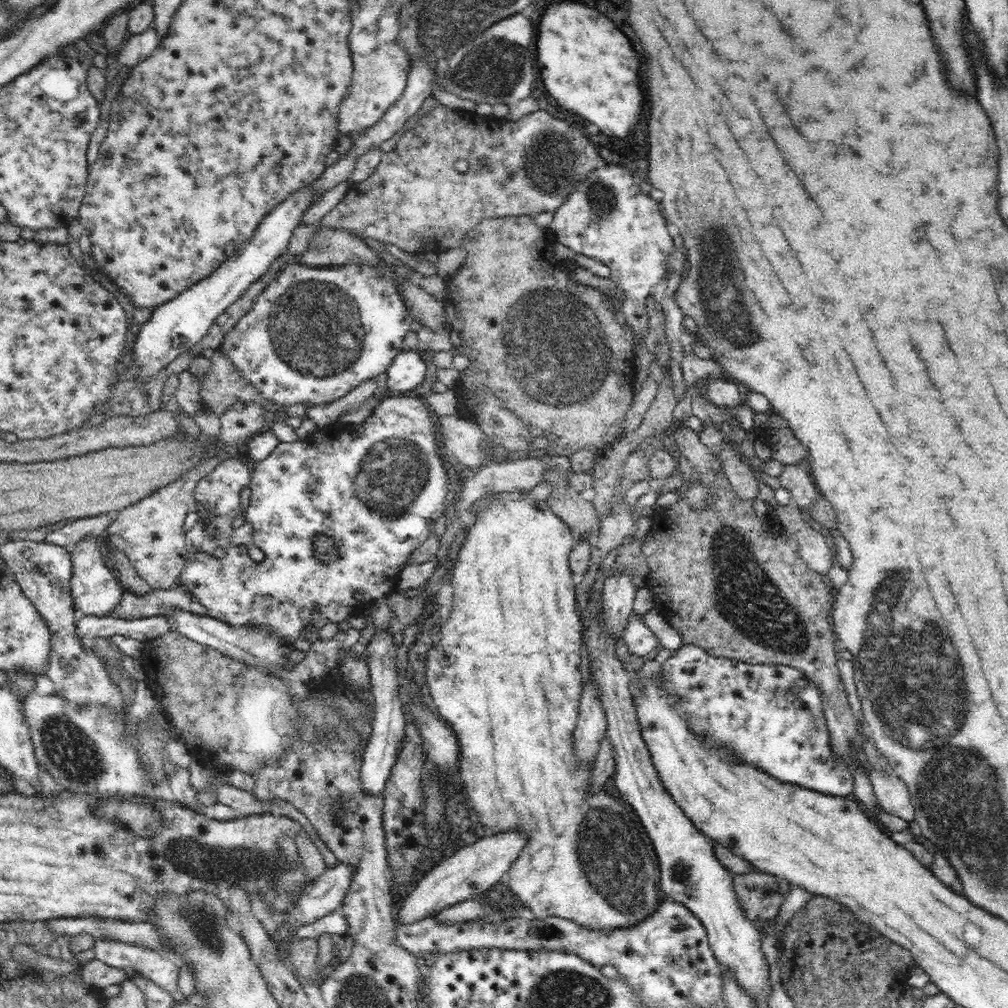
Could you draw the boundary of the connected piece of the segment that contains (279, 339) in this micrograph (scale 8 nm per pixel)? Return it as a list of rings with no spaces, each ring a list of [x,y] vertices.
[[[292,262],[290,266],[286,266],[282,272],[278,272],[274,276],[274,280],[266,286],[266,290],[258,296],[258,300],[254,302],[252,310],[242,316],[242,320],[228,332],[226,342],[222,344],[222,352],[224,356],[228,356],[228,360],[234,362],[234,366],[238,368],[240,376],[244,380],[248,380],[266,400],[272,400],[284,408],[290,408],[298,402],[302,404],[312,404],[312,406],[324,406],[330,404],[342,396],[348,396],[350,390],[354,390],[358,384],[366,382],[366,380],[376,380],[378,376],[386,376],[390,364],[394,362],[394,358],[402,352],[402,342],[406,340],[406,334],[410,332],[410,324],[414,322],[414,318],[410,316],[410,312],[406,310],[398,290],[386,280],[382,278],[378,272],[374,272],[372,268],[358,268],[358,266],[322,266],[322,268],[314,268],[308,264],[296,264]]]

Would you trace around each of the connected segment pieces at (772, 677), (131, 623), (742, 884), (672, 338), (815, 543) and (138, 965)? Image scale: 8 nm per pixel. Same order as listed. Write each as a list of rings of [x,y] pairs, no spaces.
[[[684,644],[682,648],[678,648],[674,652],[674,658],[670,658],[662,668],[664,668],[664,678],[668,680],[670,690],[676,692],[676,696],[678,696],[678,704],[680,704],[682,712],[688,714],[688,718],[692,720],[692,726],[696,728],[696,734],[700,734],[704,740],[708,740],[710,744],[726,746],[740,760],[754,764],[756,768],[760,768],[762,772],[774,776],[776,780],[780,780],[784,784],[810,788],[812,792],[824,792],[826,796],[842,796],[842,798],[850,796],[852,798],[854,774],[850,772],[850,768],[836,754],[832,754],[832,740],[830,740],[830,732],[828,732],[830,728],[828,728],[828,722],[826,722],[826,716],[824,716],[824,704],[822,704],[820,692],[810,686],[808,676],[802,674],[798,668],[792,668],[792,666],[786,666],[786,664],[754,664],[752,666],[752,664],[746,664],[746,662],[734,662],[730,658],[716,658],[714,654],[706,654],[704,650],[698,650],[694,644]]]
[[[108,614],[108,616],[84,616],[76,620],[74,628],[76,636],[86,644],[94,644],[96,638],[112,638],[114,634],[148,642],[166,634],[172,628],[172,624],[162,614],[150,618],[136,618],[136,620],[112,618]]]
[[[750,872],[734,878],[734,892],[744,916],[754,924],[756,920],[774,920],[790,890],[788,880],[780,880],[768,872]]]
[[[680,246],[676,248],[674,254],[668,256],[668,270],[672,270],[674,274],[668,278],[668,280],[662,280],[652,296],[658,300],[658,304],[662,304],[664,308],[664,314],[666,314],[666,340],[668,340],[668,348],[670,348],[670,360],[674,364],[682,364],[684,360],[684,344],[682,344],[682,334],[686,332],[684,330],[684,312],[680,310],[680,306],[676,304],[676,290],[682,282],[682,274],[684,274],[684,258],[680,254]]]
[[[794,504],[780,506],[776,512],[776,522],[786,528],[786,532],[798,540],[798,548],[802,552],[802,560],[808,562],[812,570],[818,574],[828,574],[832,570],[832,552],[828,548],[828,540],[822,532],[812,528],[804,518],[802,510]]]
[[[98,940],[92,950],[96,952],[96,960],[104,962],[106,966],[116,970],[132,970],[156,982],[176,1002],[186,998],[178,990],[180,966],[172,954],[160,954],[140,944],[124,944],[118,940]]]

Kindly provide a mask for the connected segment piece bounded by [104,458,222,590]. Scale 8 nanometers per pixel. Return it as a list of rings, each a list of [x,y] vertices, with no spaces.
[[[218,458],[198,464],[168,488],[158,488],[154,496],[146,496],[138,504],[132,504],[122,512],[114,514],[114,520],[106,528],[106,544],[124,552],[130,558],[132,568],[136,568],[140,578],[144,578],[152,590],[170,590],[172,586],[176,586],[180,572],[184,570],[186,560],[192,554],[186,542],[186,534],[182,530],[184,518],[188,512],[196,510],[198,482],[204,476],[212,474],[220,464],[222,460]]]

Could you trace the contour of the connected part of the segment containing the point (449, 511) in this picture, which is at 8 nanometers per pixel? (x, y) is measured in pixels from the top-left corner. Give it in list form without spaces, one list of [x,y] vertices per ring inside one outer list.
[[[542,454],[542,458],[534,458],[534,456],[530,456],[530,458],[524,456],[522,458],[522,456],[518,456],[518,458],[510,458],[508,462],[498,462],[498,464],[496,462],[488,462],[486,466],[482,466],[482,468],[476,470],[476,476],[466,478],[466,482],[460,484],[462,488],[458,490],[458,494],[452,500],[452,504],[444,512],[446,526],[450,526],[454,520],[458,520],[462,516],[462,512],[470,510],[476,502],[480,502],[484,498],[484,494],[498,494],[498,492],[508,492],[510,494],[510,492],[516,492],[516,490],[532,492],[534,486],[538,486],[538,484],[544,482],[544,476],[542,476],[544,468],[554,468],[554,466],[560,466],[562,472],[566,472],[566,474],[572,468],[568,456],[556,456],[556,454],[554,456]]]

